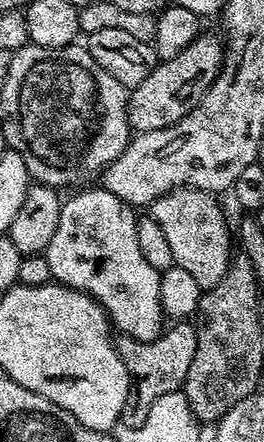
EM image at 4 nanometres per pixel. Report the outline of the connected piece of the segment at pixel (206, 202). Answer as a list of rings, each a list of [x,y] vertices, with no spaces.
[[[176,188],[150,206],[150,215],[162,226],[170,251],[176,259],[175,267],[186,270],[201,290],[218,286],[234,255],[234,236],[228,233],[228,220],[220,209],[215,195],[199,188]]]

